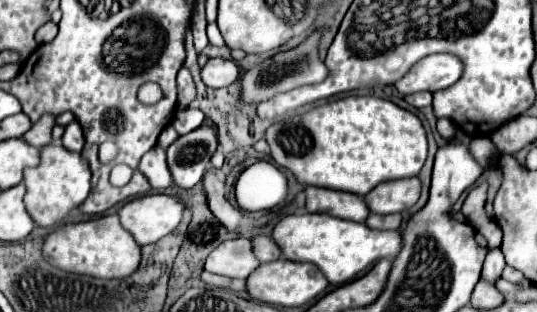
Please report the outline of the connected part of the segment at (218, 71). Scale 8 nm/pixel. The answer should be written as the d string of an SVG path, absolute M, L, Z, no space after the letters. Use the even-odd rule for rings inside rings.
M208 59L206 67L202 69L202 81L212 89L230 87L238 79L238 75L240 75L238 65L226 59Z

